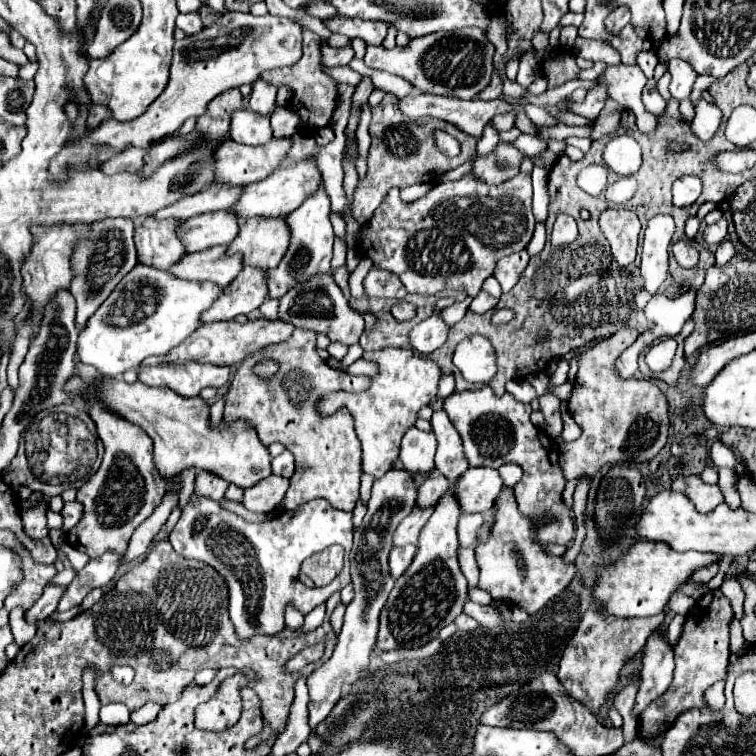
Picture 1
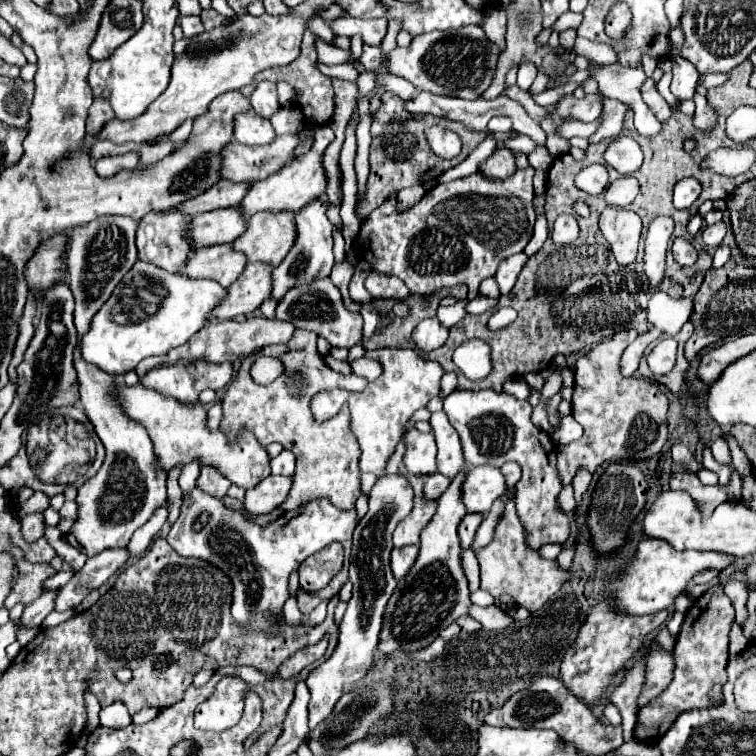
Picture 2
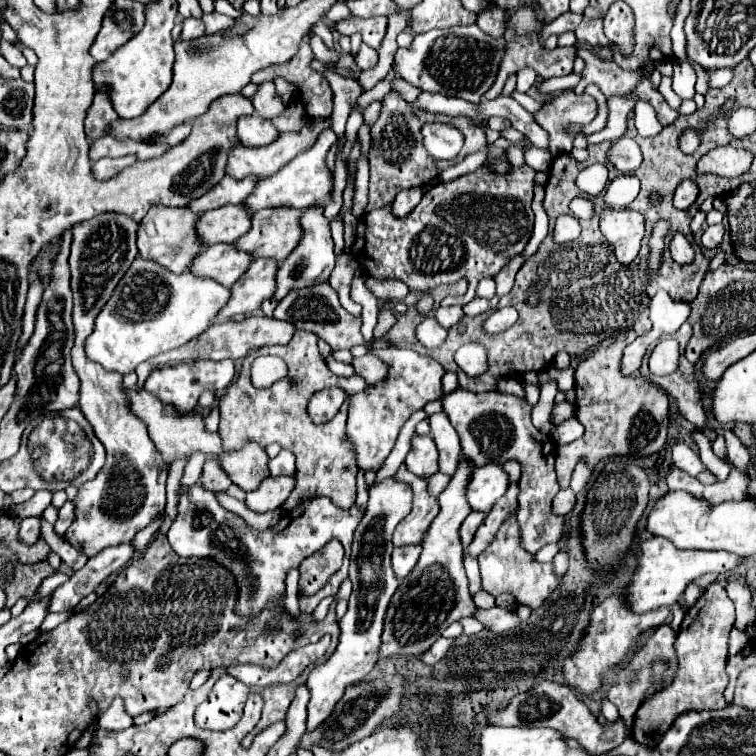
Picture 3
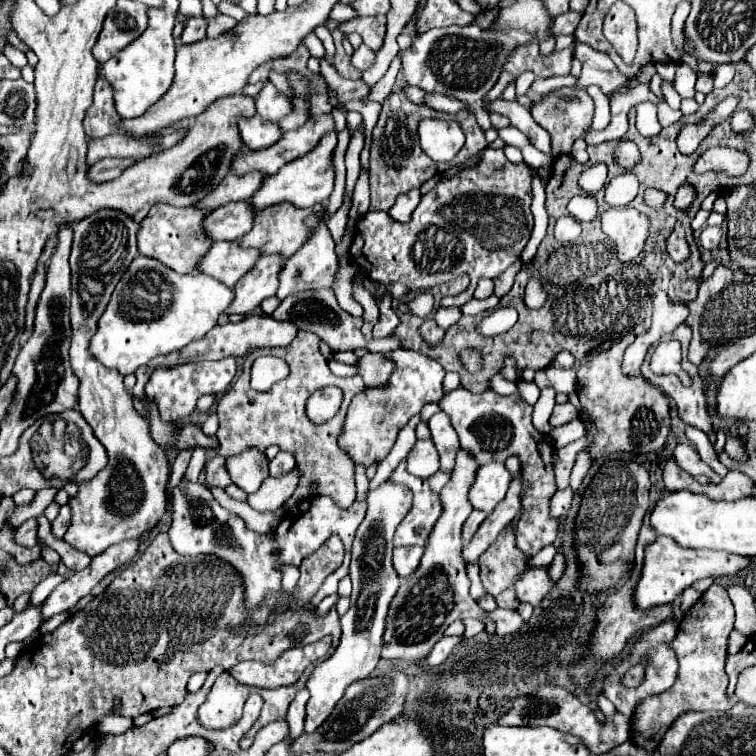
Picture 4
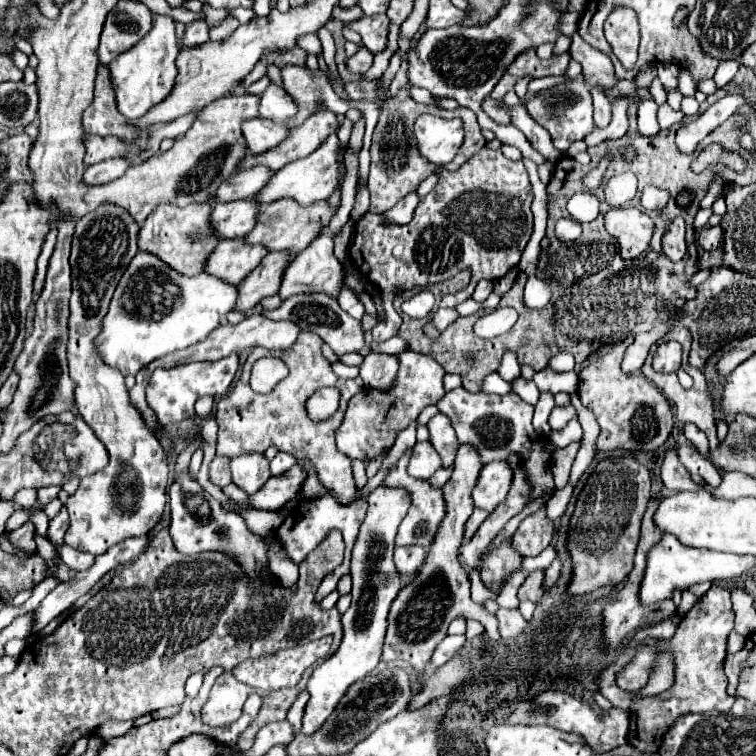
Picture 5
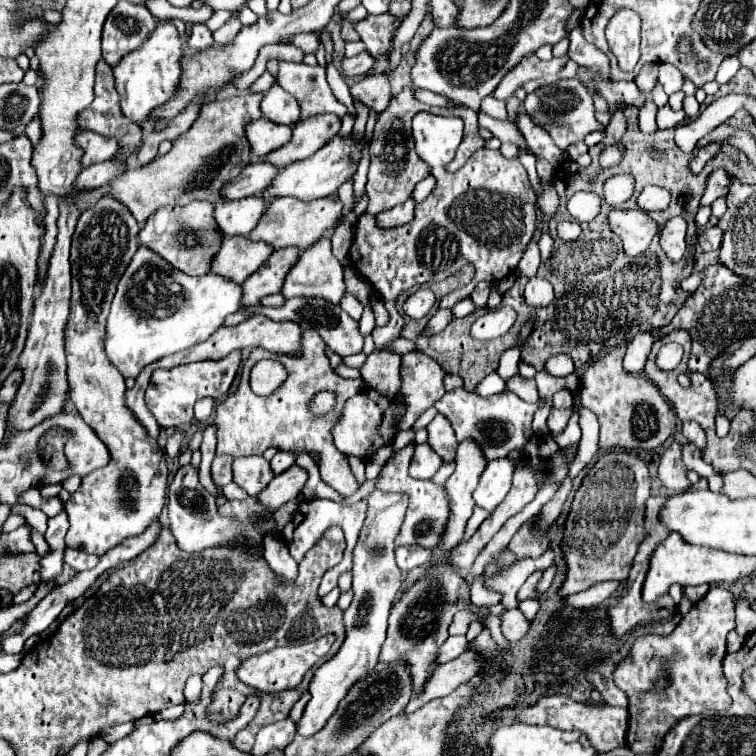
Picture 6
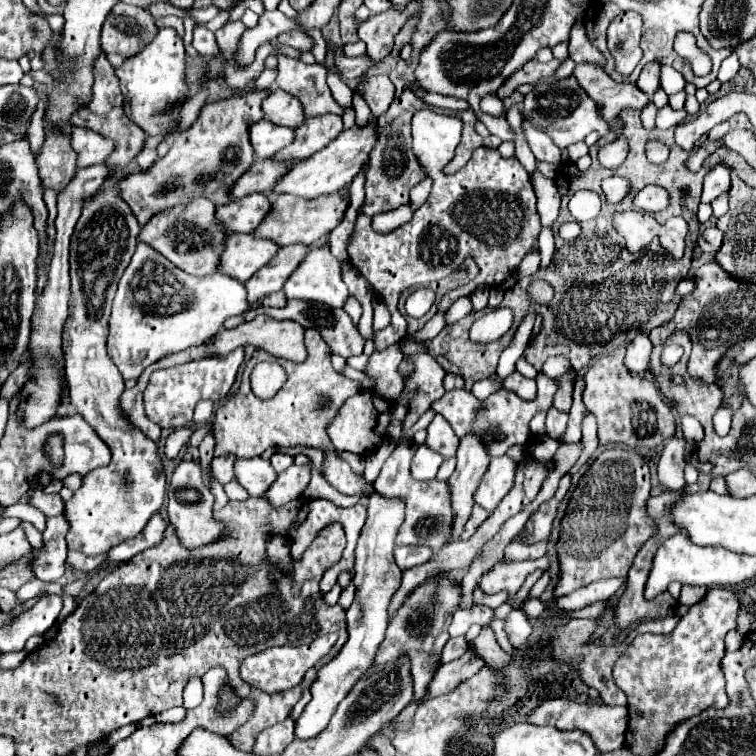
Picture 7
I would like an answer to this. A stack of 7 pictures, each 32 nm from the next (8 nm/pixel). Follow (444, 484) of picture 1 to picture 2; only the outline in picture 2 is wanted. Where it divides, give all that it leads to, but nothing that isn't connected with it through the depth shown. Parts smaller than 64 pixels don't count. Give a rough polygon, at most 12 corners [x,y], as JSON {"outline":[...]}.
{"outline":[[440,474],[424,476],[424,494],[436,500],[450,484],[450,478]]}

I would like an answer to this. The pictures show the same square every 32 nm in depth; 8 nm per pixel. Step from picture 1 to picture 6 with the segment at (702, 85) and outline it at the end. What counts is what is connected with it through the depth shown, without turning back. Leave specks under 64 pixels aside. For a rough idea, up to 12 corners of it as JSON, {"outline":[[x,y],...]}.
{"outline":[[736,55],[727,56],[719,66],[715,80],[728,83],[741,64]]}

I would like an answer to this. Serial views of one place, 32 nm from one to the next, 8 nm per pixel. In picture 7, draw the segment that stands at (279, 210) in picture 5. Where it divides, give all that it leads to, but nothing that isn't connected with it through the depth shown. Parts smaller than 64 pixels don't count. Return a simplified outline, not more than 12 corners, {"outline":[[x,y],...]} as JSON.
{"outline":[[340,192],[278,194],[254,236],[308,246],[342,222]]}

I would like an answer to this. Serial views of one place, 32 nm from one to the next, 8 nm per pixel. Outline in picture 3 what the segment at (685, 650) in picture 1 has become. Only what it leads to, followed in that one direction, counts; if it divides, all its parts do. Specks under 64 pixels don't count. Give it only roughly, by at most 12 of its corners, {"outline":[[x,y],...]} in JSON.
{"outline":[[710,584],[686,610],[678,672],[632,740],[656,748],[688,710],[722,710],[734,604]]}

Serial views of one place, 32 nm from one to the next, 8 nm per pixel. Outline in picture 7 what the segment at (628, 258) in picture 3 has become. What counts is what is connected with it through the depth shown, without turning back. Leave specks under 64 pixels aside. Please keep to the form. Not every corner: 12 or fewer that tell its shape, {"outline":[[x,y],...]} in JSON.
{"outline":[[648,212],[614,214],[630,252],[644,250],[660,232]]}

